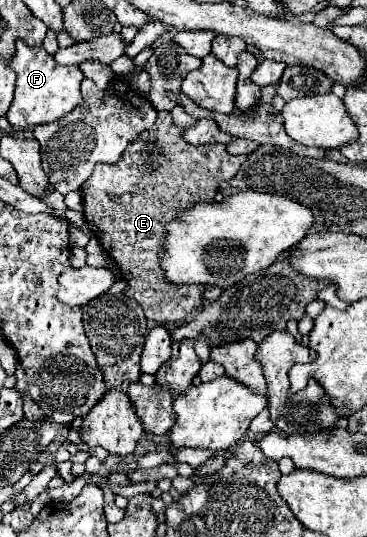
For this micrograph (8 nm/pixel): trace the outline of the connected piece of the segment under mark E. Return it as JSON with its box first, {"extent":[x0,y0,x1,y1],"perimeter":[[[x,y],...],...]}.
{"extent":[82,111,246,325],"perimeter":[[[158,111],[156,123],[140,133],[136,141],[132,141],[118,163],[106,165],[98,163],[94,173],[82,183],[82,197],[84,197],[84,219],[92,235],[100,241],[104,251],[112,257],[112,261],[122,269],[122,277],[128,283],[126,295],[136,299],[148,321],[158,325],[164,323],[180,323],[194,311],[198,311],[204,303],[204,289],[206,285],[172,285],[164,277],[164,269],[160,267],[160,259],[164,255],[164,239],[166,239],[166,225],[180,217],[184,211],[192,209],[198,203],[210,203],[218,191],[222,181],[230,181],[240,165],[246,161],[246,155],[230,155],[226,145],[212,143],[212,145],[190,145],[184,141],[184,127],[174,125],[168,111]]]}

